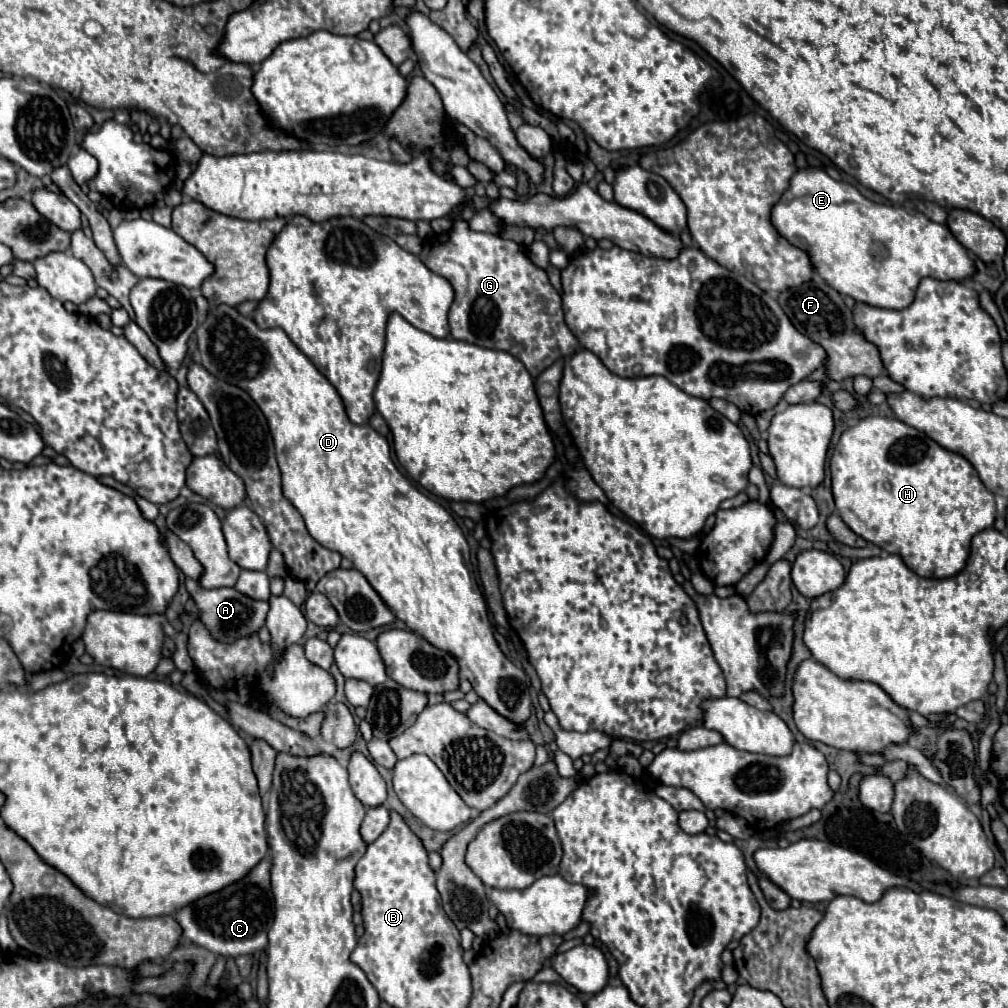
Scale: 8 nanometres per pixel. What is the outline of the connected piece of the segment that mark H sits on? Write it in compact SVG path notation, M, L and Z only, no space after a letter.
M861 419L855 427L841 435L829 469L839 517L865 541L881 547L887 553L901 555L907 567L921 577L947 579L957 575L967 563L973 535L993 527L995 499L993 493L981 483L973 465L959 453L941 447L925 433L905 425L899 419Z

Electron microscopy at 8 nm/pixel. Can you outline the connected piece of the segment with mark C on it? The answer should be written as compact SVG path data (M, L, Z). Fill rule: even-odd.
M263 859L247 877L221 889L219 893L207 895L187 907L183 907L175 919L183 927L183 937L199 947L213 951L223 957L239 957L259 953L267 947L267 931L273 921L273 895L269 885L269 859Z

